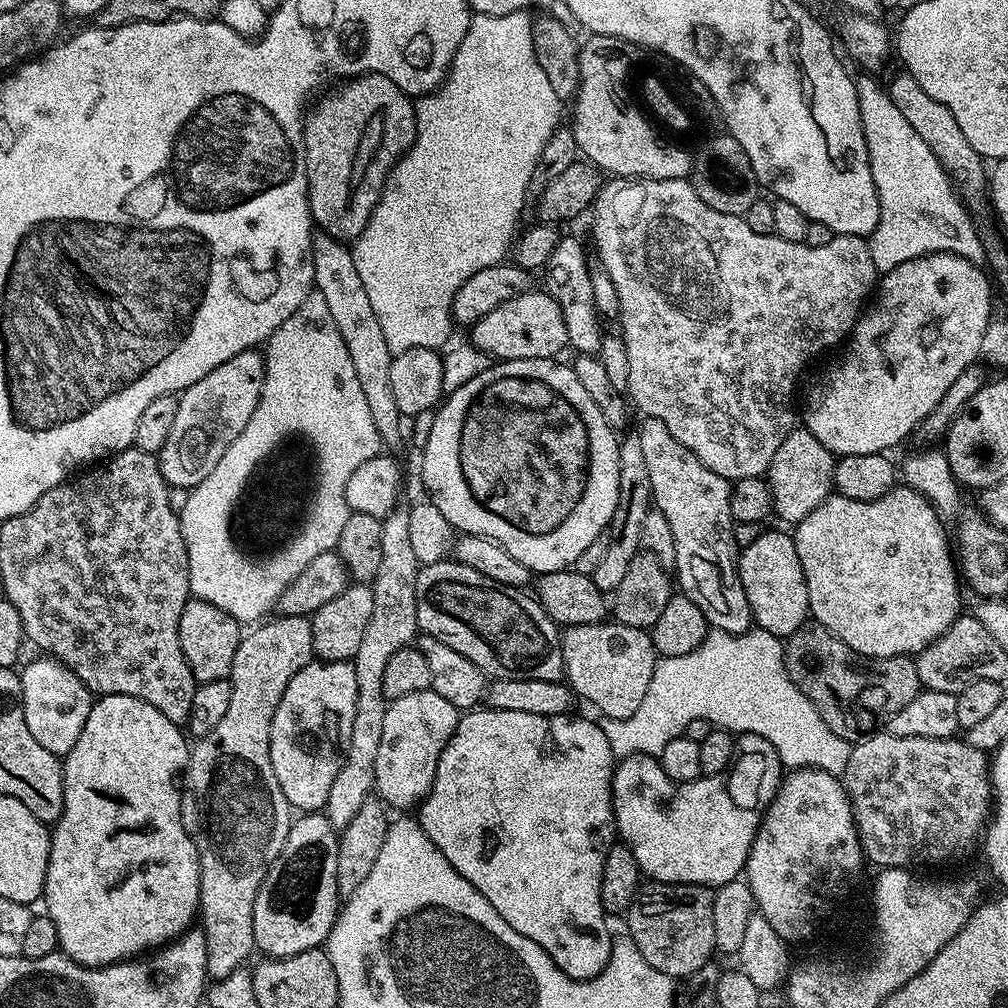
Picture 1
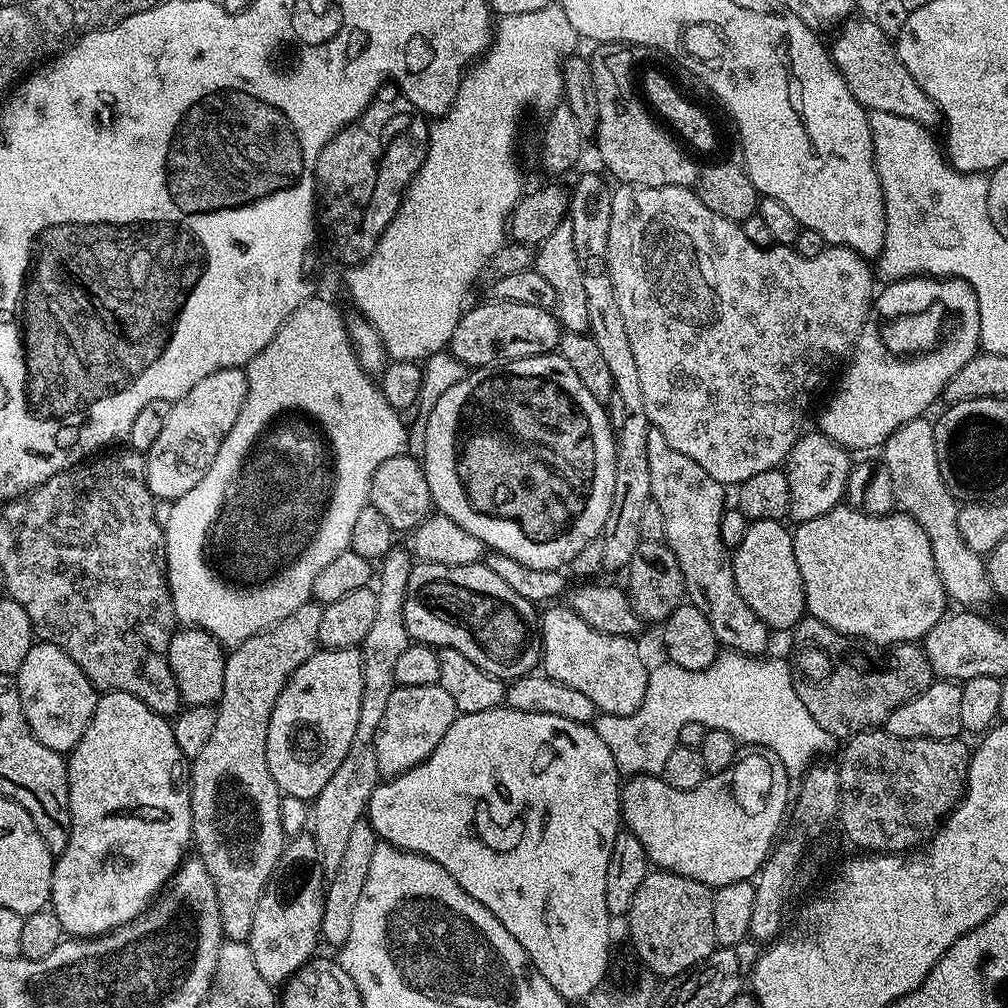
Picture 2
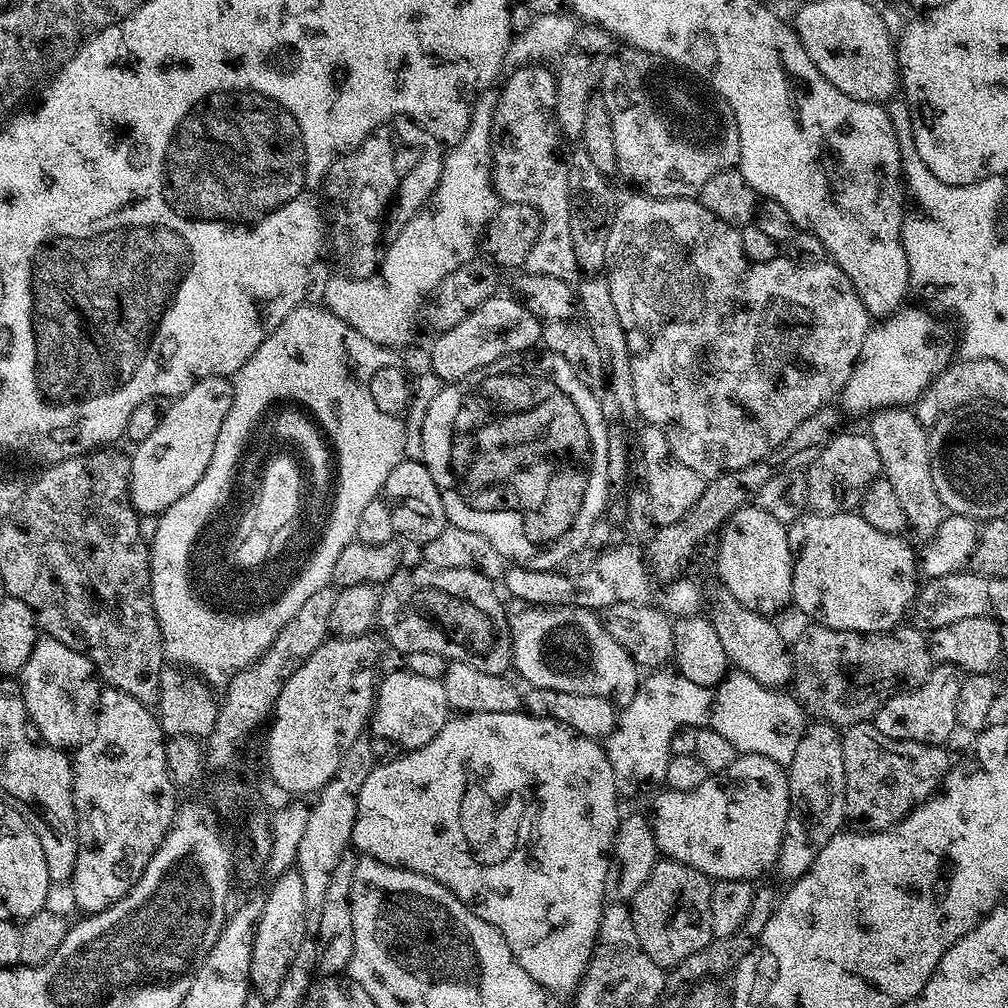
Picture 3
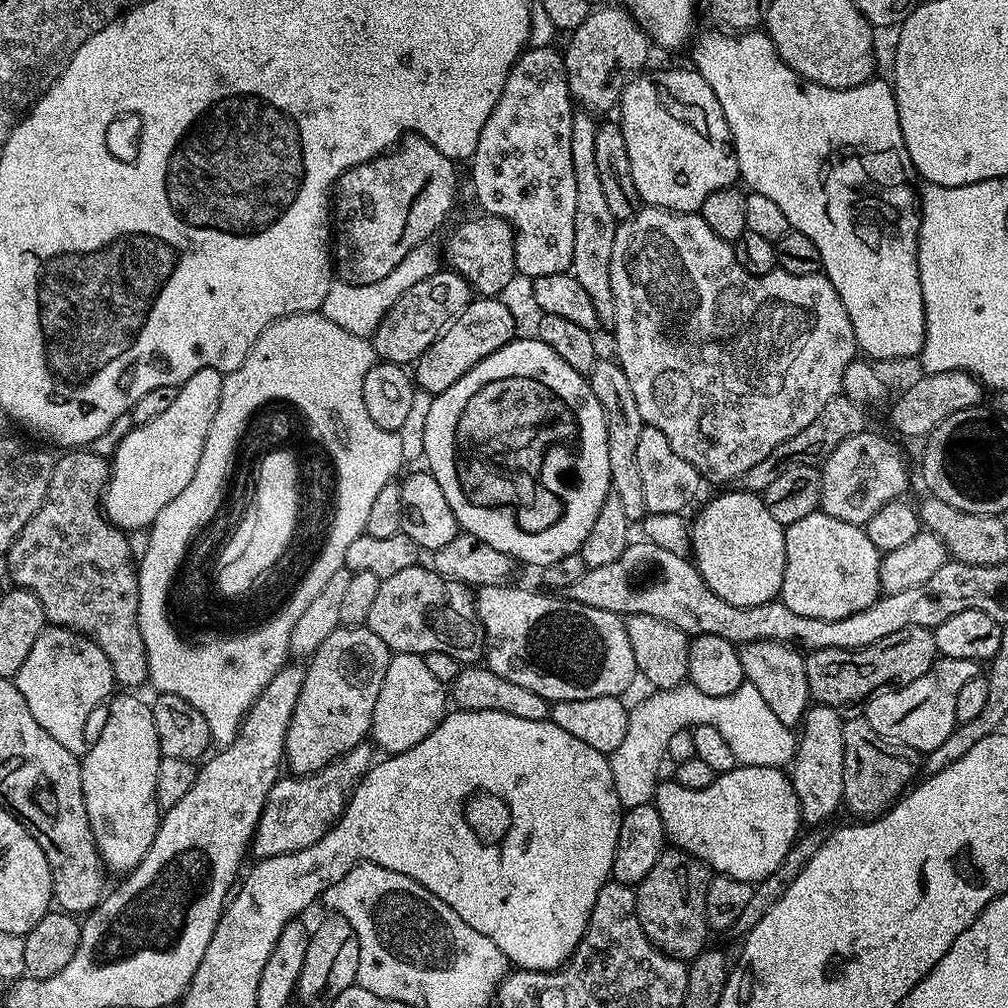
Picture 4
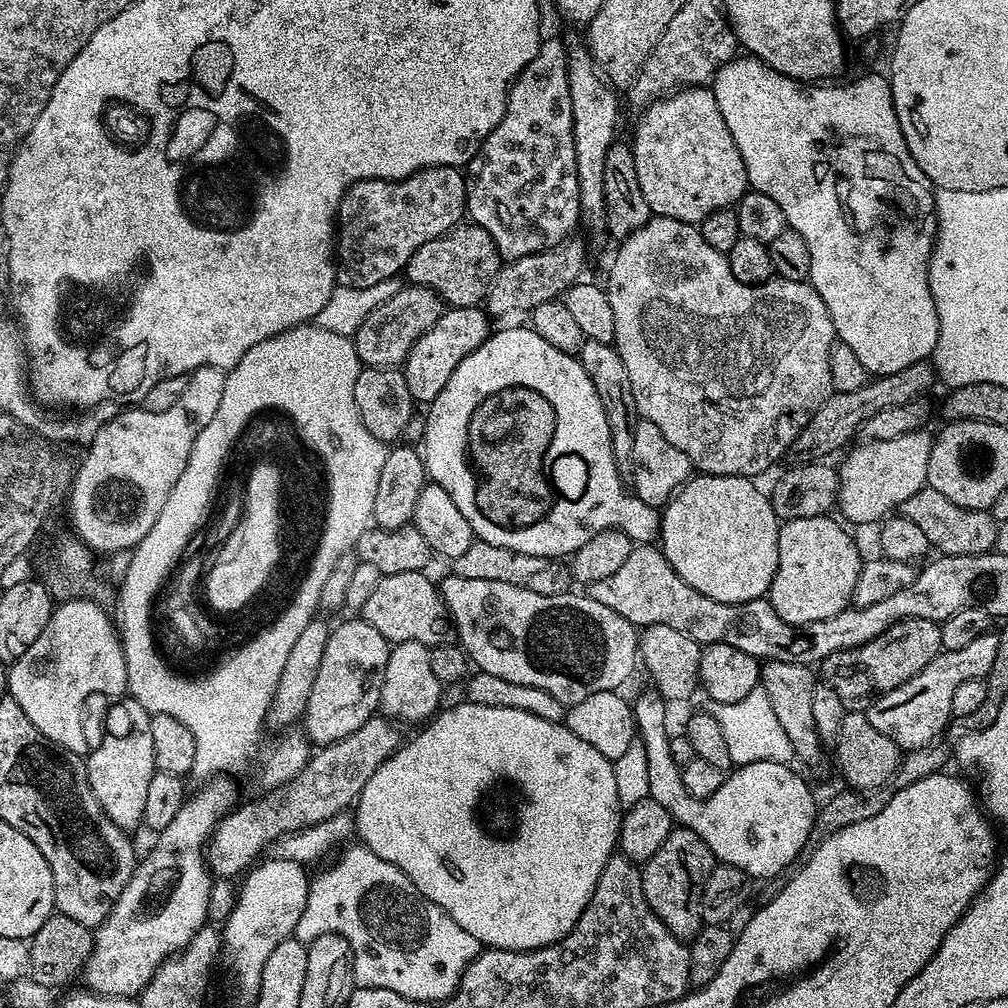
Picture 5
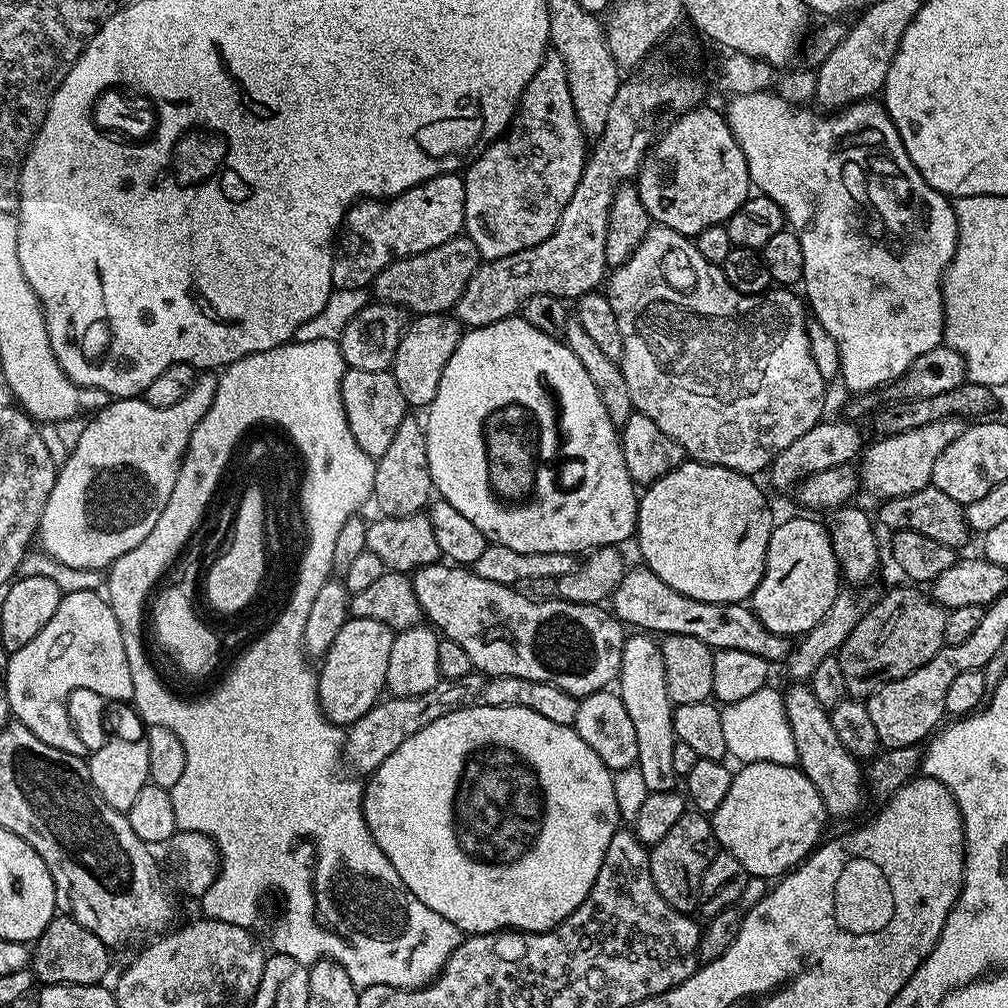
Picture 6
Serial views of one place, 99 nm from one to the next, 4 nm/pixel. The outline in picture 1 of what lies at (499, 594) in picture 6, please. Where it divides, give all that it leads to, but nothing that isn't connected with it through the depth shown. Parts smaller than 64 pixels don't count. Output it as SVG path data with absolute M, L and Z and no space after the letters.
M615 622L573 624L563 629L560 645L566 683L579 699L589 700L600 716L615 720L630 718L638 710L658 659L645 629Z

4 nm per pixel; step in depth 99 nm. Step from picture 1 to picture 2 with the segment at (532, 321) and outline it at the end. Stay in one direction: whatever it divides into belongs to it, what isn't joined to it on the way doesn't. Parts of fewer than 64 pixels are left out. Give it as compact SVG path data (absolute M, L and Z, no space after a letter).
M489 299L488 304L469 307L460 317L448 348L452 357L469 369L499 366L509 360L546 356L560 347L560 321L549 309L525 306L523 302Z

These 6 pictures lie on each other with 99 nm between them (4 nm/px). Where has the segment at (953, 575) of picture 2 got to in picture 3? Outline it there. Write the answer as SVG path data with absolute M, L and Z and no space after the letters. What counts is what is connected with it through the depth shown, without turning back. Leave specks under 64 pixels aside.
M911 407L882 408L871 413L867 421L867 435L874 442L874 450L880 455L883 479L894 486L894 491L908 519L909 529L924 538L930 538L942 526L946 509L938 490L934 490L934 474L930 474L929 429L920 425Z

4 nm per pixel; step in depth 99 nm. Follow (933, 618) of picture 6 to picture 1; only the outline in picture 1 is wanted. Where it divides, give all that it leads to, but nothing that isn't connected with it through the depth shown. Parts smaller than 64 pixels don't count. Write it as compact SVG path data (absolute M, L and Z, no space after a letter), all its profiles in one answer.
M806 622L784 645L784 665L788 677L810 698L818 710L822 722L849 742L855 742L865 734L887 725L888 719L902 706L914 702L920 693L920 679L916 661L911 656L891 656L874 660L860 656L846 642L842 642L821 624Z

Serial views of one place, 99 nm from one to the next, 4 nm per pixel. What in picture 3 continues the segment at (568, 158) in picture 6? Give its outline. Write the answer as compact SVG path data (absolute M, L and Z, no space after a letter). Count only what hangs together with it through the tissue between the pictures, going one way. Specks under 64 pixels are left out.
M527 63L512 68L513 72L507 73L506 79L503 81L504 89L498 92L496 101L496 109L493 112L492 126L492 185L496 187L496 194L501 201L509 204L529 204L538 210L540 215L540 233L538 234L538 242L534 242L534 246L530 249L530 254L526 254L526 262L523 271L528 274L550 274L550 278L562 278L562 282L575 285L580 279L580 271L578 270L578 258L574 258L574 241L570 235L570 182L568 181L568 166L565 157L560 157L560 143L562 137L560 135L560 127L556 121L556 72L551 67L545 66L543 63Z

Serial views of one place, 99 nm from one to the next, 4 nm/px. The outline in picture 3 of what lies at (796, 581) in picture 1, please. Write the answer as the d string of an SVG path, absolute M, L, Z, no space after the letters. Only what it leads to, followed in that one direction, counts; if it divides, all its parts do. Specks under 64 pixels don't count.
M755 506L740 508L732 515L719 533L718 541L720 545L716 548L716 572L720 575L719 583L742 606L746 606L751 612L758 612L762 616L771 617L772 612L780 612L784 607L792 604L792 561L794 553L792 543L788 540L788 530L785 524L778 522L778 518L773 518L771 514L766 514L766 510Z

